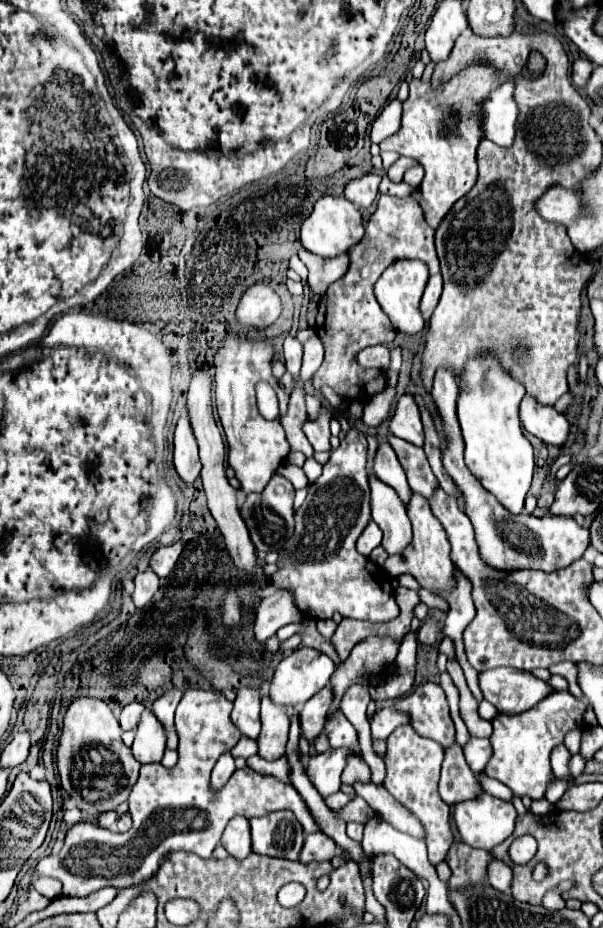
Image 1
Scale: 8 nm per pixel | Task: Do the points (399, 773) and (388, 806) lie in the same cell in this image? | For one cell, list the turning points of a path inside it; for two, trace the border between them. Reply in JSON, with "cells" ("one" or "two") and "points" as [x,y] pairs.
{"cells":"two","points":[[382,784],[388,790],[388,793],[402,804],[402,807],[408,808],[408,811],[411,811],[412,815],[418,818],[422,827]]}

